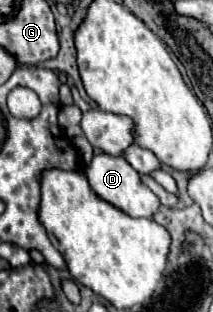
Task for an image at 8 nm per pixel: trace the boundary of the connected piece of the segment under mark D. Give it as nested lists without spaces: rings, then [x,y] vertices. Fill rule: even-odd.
[[[95,154],[91,164],[85,166],[85,176],[89,180],[91,190],[105,202],[113,204],[115,208],[123,210],[131,218],[153,218],[161,206],[159,198],[141,182],[139,174],[131,168],[131,164],[121,156],[109,154]]]

